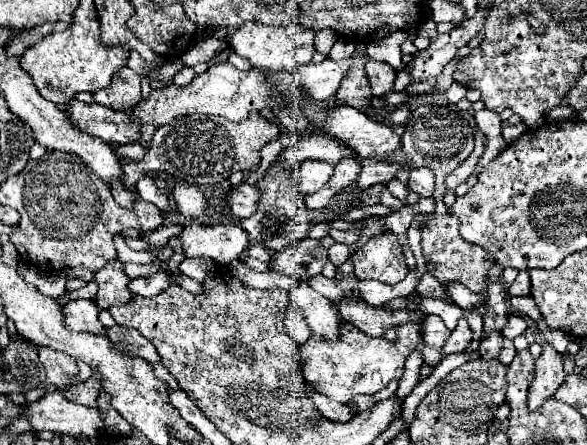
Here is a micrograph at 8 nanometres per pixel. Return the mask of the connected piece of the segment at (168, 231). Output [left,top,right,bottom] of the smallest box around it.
[142,225,182,246]

